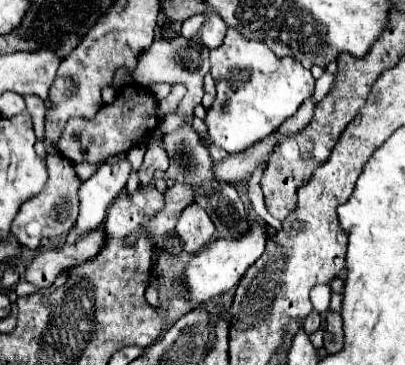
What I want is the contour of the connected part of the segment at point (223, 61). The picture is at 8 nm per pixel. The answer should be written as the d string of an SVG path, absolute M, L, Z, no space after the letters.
M227 28L227 36L223 44L215 50L211 50L211 76L215 80L217 96L213 100L213 106L207 110L203 122L207 126L207 140L213 146L223 148L227 154L241 154L255 142L269 136L273 130L277 130L289 116L293 116L301 102L313 94L315 78L309 70L305 70L295 58L277 58L265 44L243 38L237 30Z

